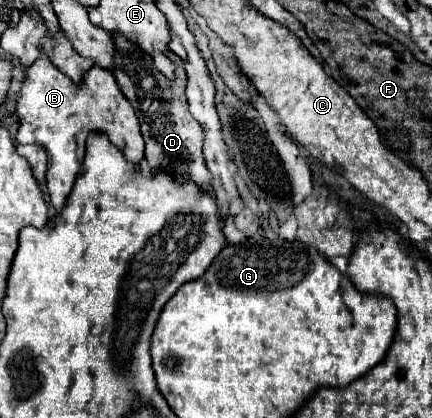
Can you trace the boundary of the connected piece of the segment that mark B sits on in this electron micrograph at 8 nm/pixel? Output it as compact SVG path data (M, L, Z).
M41 56L25 72L25 82L17 98L17 116L17 144L39 144L47 150L47 188L55 210L63 210L67 204L85 158L85 140L91 132L107 134L127 162L135 166L145 164L145 142L135 110L119 90L115 76L97 64L85 74L83 84L75 86L49 62L49 58Z

